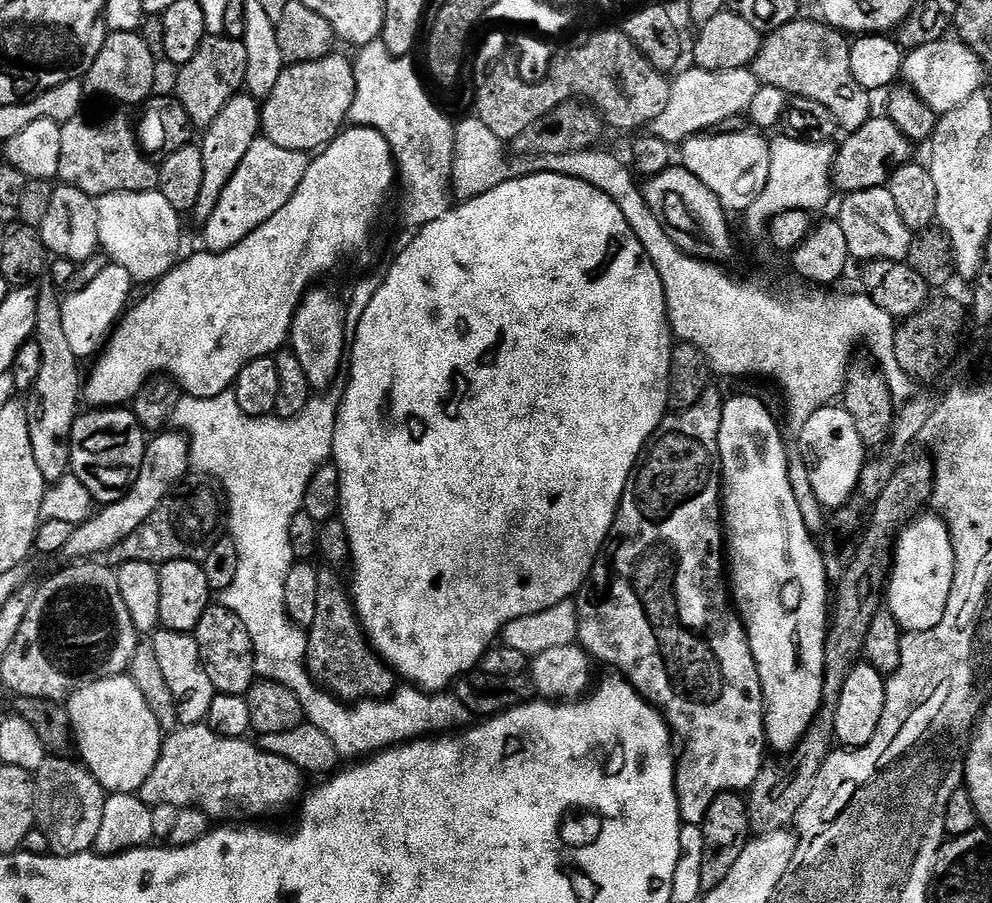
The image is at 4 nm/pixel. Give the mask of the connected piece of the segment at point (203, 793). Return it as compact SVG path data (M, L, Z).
M207 723L177 727L175 732L169 732L163 737L160 757L139 790L141 802L149 806L172 804L178 809L195 805L213 821L220 820L216 822L248 822L256 818L252 816L268 816L271 812L290 807L292 803L295 805L301 799L300 787L305 780L300 768L286 758L278 758L278 754L265 752L259 743L252 741L251 744L250 741L248 738L231 740L219 736L208 728Z

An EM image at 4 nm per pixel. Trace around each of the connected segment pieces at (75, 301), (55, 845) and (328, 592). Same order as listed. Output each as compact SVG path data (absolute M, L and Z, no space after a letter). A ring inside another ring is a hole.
M109 262L98 274L98 278L94 278L88 286L68 294L68 297L66 295L63 297L60 305L62 327L70 350L74 350L77 358L84 358L84 356L92 354L94 356L101 349L102 341L125 315L126 309L133 299L132 287L134 287L132 275L126 270L122 270L122 266Z
M48 758L34 773L36 827L46 834L49 849L57 856L76 856L89 851L96 843L98 826L102 826L102 806L106 793L83 763L73 760Z
M320 572L314 622L306 632L308 649L305 662L308 672L320 687L345 701L382 700L391 697L398 687L398 677L373 650L364 635L364 627L352 606L349 589L332 572Z

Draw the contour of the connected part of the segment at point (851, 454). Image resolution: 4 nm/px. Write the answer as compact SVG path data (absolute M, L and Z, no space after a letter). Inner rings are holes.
M840 406L819 408L809 420L803 421L800 428L800 452L803 464L808 468L810 485L817 500L825 509L835 510L849 503L856 491L859 472L866 461L866 449L854 422ZM836 432L836 436L832 436Z

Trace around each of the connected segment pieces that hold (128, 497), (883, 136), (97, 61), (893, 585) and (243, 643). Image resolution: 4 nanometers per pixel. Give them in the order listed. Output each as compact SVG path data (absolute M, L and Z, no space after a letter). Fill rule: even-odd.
M161 431L147 441L144 450L144 461L137 472L131 488L124 493L124 497L113 504L103 505L95 514L89 516L84 524L73 527L70 538L62 550L65 561L80 562L85 558L96 558L99 552L108 552L115 544L123 542L127 536L135 537L140 527L150 518L153 512L169 492L177 487L176 484L187 472L190 472L190 457L188 441L179 431Z
M880 114L870 118L857 132L845 135L844 145L837 147L832 162L832 179L841 193L861 192L887 185L889 176L913 159L914 145L900 133L898 126Z
M108 32L105 35L102 50L98 50L98 58L94 58L94 66L90 66L90 70L82 77L82 83L91 95L93 92L96 96L109 96L120 104L137 106L143 105L153 95L152 87L156 84L156 56L142 37L140 32Z
M920 514L900 528L894 540L888 586L887 611L900 623L905 633L925 632L946 614L950 602L950 590L954 586L956 555L948 526L935 514Z
M213 603L206 610L206 614L202 614L202 622L198 622L194 635L198 642L202 666L206 674L210 674L210 682L214 682L217 693L235 696L247 694L258 679L256 655L250 642L250 634L246 626L242 626L238 614L224 607L223 603Z

